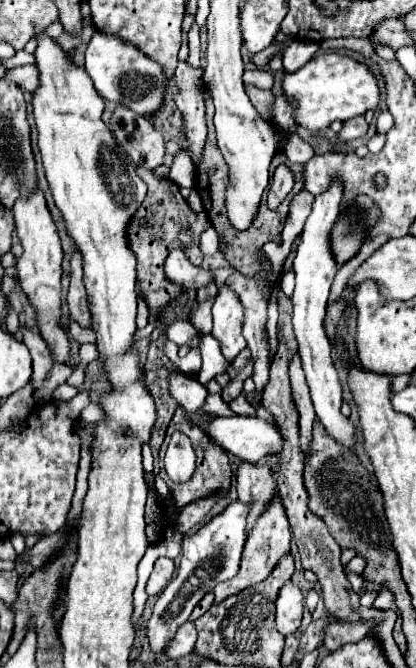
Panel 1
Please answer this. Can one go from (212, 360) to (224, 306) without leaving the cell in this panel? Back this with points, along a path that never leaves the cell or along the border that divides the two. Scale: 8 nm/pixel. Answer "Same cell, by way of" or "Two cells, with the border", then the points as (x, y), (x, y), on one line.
Two cells, with the border (210, 334), (215, 339), (217, 339), (217, 341), (219, 341), (223, 357), (226, 357), (228, 360), (231, 361)

